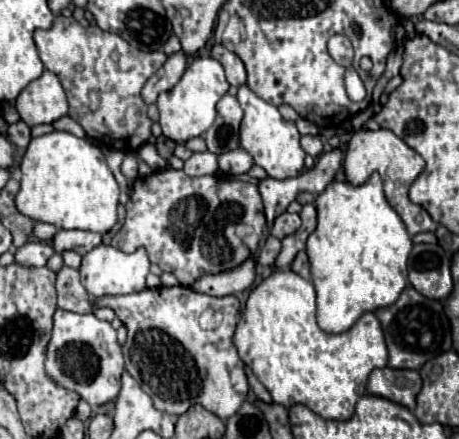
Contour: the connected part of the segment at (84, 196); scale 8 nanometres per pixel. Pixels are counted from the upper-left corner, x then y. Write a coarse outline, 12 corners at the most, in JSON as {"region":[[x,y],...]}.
{"region":[[66,131],[30,141],[18,211],[108,233],[118,183]]}

